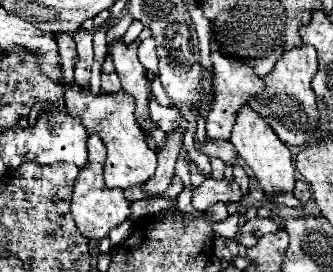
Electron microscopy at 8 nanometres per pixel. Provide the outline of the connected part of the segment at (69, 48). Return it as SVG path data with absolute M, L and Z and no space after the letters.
M60 33L56 35L56 39L60 39L60 63L64 63L64 73L68 75L68 79L74 79L74 65L78 61L78 53L76 53L76 43L70 35Z

